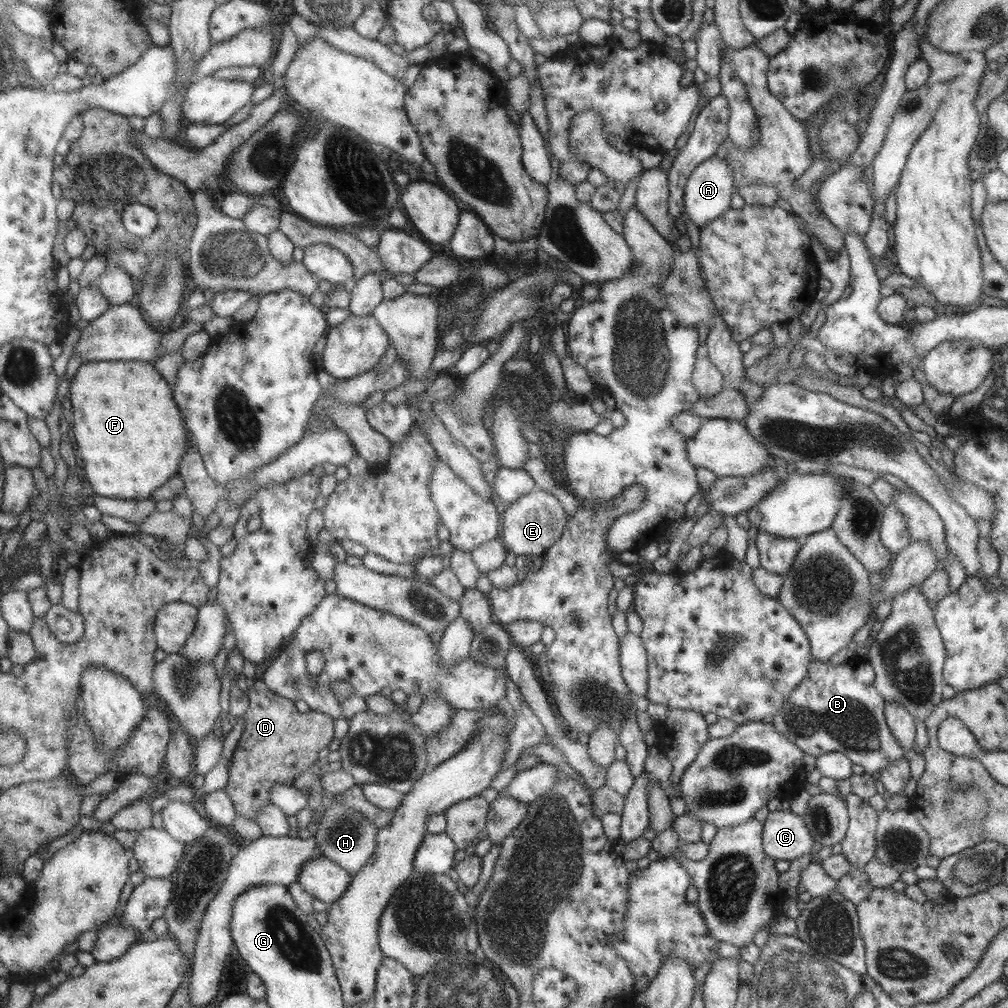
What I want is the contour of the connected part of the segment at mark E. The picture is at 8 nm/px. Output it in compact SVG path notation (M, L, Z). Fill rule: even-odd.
M533 487L527 494L515 502L506 505L501 518L501 536L499 539L508 552L516 556L521 554L543 555L547 548L559 540L563 528L568 522L560 500L546 490Z

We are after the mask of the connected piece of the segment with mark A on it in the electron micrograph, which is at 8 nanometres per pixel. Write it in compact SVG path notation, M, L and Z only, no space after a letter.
M713 155L700 162L688 176L683 190L683 208L689 220L698 228L706 225L707 222L721 216L729 209L731 194L733 190L732 170L724 158Z

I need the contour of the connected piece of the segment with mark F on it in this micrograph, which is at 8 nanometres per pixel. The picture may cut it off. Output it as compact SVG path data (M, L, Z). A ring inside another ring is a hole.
M104 360L104 361L87 361L82 362L75 376L72 379L72 389L70 390L69 399L73 407L73 432L77 442L78 451L81 459L85 463L85 475L88 482L92 485L93 492L97 495L108 496L109 498L122 498L125 500L149 499L154 492L159 490L170 478L179 473L181 460L187 452L187 435L186 424L183 419L183 412L174 398L174 390L170 382L165 379L154 363L143 361L124 361L124 360Z

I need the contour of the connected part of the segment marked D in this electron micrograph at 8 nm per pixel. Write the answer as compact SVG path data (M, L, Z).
M257 679L248 686L246 695L248 696L248 707L242 714L242 736L230 756L228 781L223 789L232 800L235 814L255 821L260 806L265 806L270 802L270 788L274 784L293 785L294 778L297 778L303 770L307 770L318 760L317 752L325 748L333 738L334 718L314 710L299 713L293 701L275 694L263 684L261 679Z

